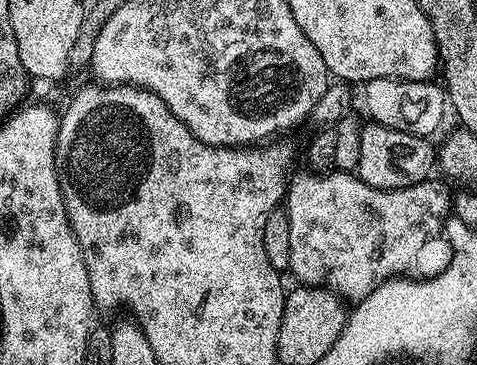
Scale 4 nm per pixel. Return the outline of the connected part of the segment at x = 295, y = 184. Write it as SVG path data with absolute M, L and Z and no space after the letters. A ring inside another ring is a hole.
M304 172L301 178L293 177L288 183L286 191L286 209L290 220L290 260L288 270L297 279L297 283L306 286L322 286L332 291L333 294L349 303L355 304L362 301L374 288L378 288L382 283L395 280L409 273L408 269L416 262L416 257L424 250L424 245L435 236L436 233L443 231L446 226L446 219L450 214L450 190L440 182L425 180L414 184L405 190L379 190L370 184L366 184L355 173L352 172Z

